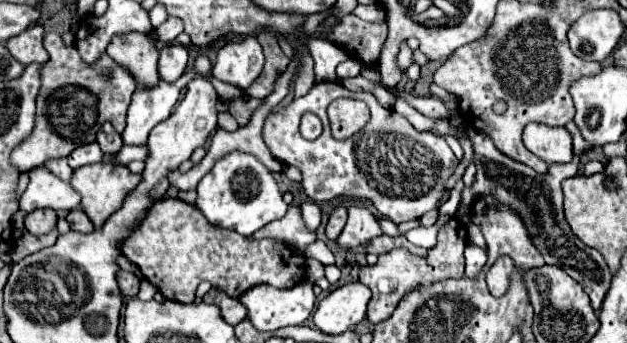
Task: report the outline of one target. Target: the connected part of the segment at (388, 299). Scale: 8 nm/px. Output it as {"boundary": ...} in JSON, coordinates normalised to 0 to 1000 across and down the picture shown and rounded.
{"boundary":[[[719,638],[713,656],[707,656],[697,679],[697,720],[681,738],[675,755],[659,755],[649,726],[627,726],[604,749],[601,773],[579,778],[573,796],[573,819],[592,843],[592,878],[585,889],[585,930],[601,948],[611,930],[624,918],[624,907],[633,895],[640,866],[652,854],[656,843],[668,831],[694,825],[697,813],[732,813],[742,796],[742,656],[732,638]]]}

